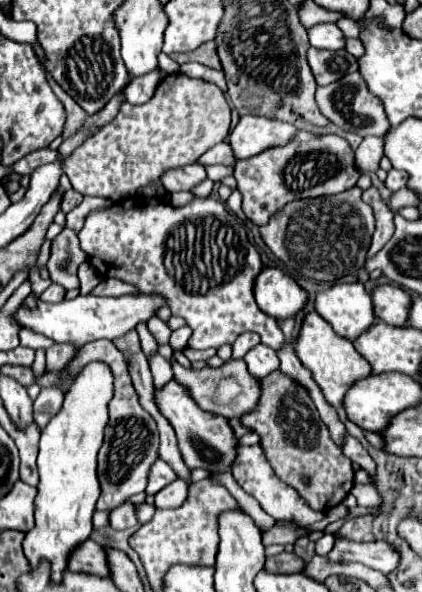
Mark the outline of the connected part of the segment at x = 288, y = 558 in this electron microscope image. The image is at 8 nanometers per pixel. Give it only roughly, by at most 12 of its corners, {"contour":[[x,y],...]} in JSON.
{"contour":[[295,553],[269,557],[265,569],[273,573],[301,573],[305,563]]}

